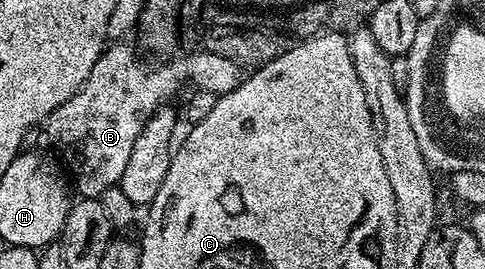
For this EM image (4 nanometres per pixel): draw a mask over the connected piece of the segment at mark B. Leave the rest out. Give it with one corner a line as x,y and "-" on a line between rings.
109,45
100,55
98,64
94,64
90,76
86,76
79,92
46,120
47,141
49,138
56,145
55,153
66,167
75,193
80,198
100,198
111,186
120,185
134,140
138,140
138,132
142,132
146,120
154,116
158,107
173,101
172,93
183,82
219,96
234,92
234,88
241,86
246,77
241,63
227,53
213,54
211,50
201,48
197,54
173,57
168,60
173,62
151,70
146,63
140,62
139,53
126,45

